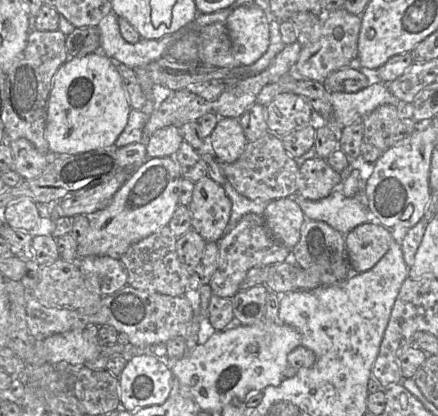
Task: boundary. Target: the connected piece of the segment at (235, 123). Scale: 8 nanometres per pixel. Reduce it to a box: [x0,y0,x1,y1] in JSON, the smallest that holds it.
[210,118,247,163]

